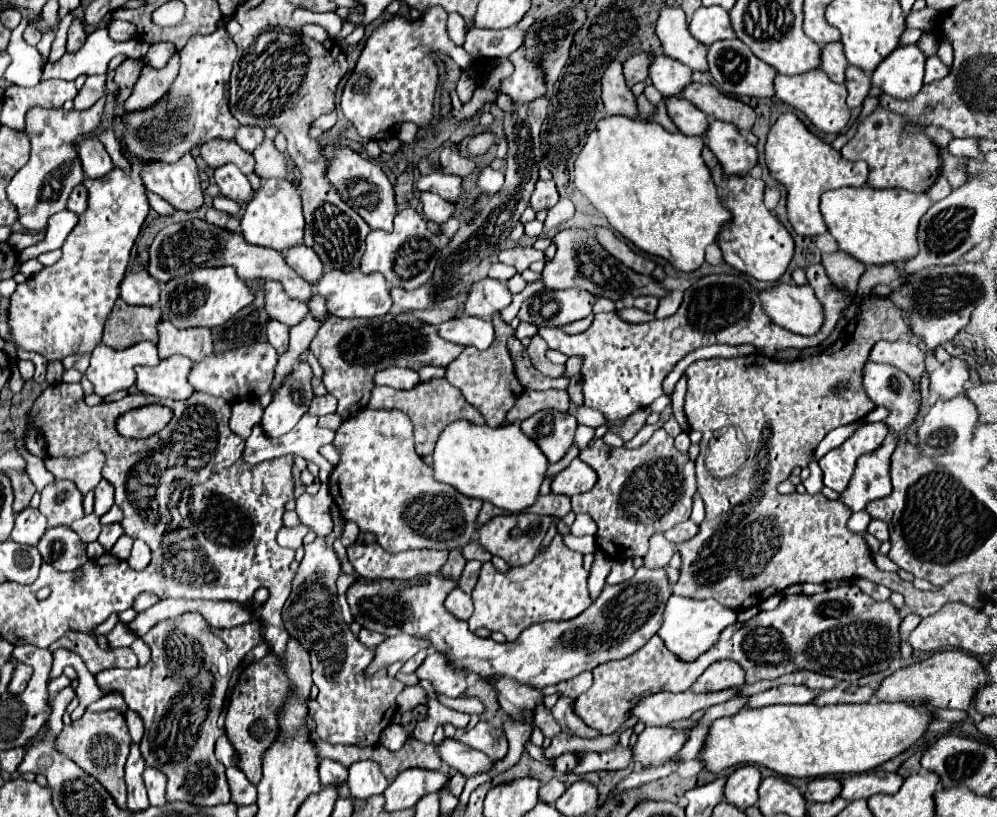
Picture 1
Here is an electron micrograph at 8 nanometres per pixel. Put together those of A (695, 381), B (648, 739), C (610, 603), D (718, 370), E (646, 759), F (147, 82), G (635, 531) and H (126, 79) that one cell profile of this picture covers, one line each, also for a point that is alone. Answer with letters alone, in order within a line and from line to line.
A D
B E
C
F
G
H

